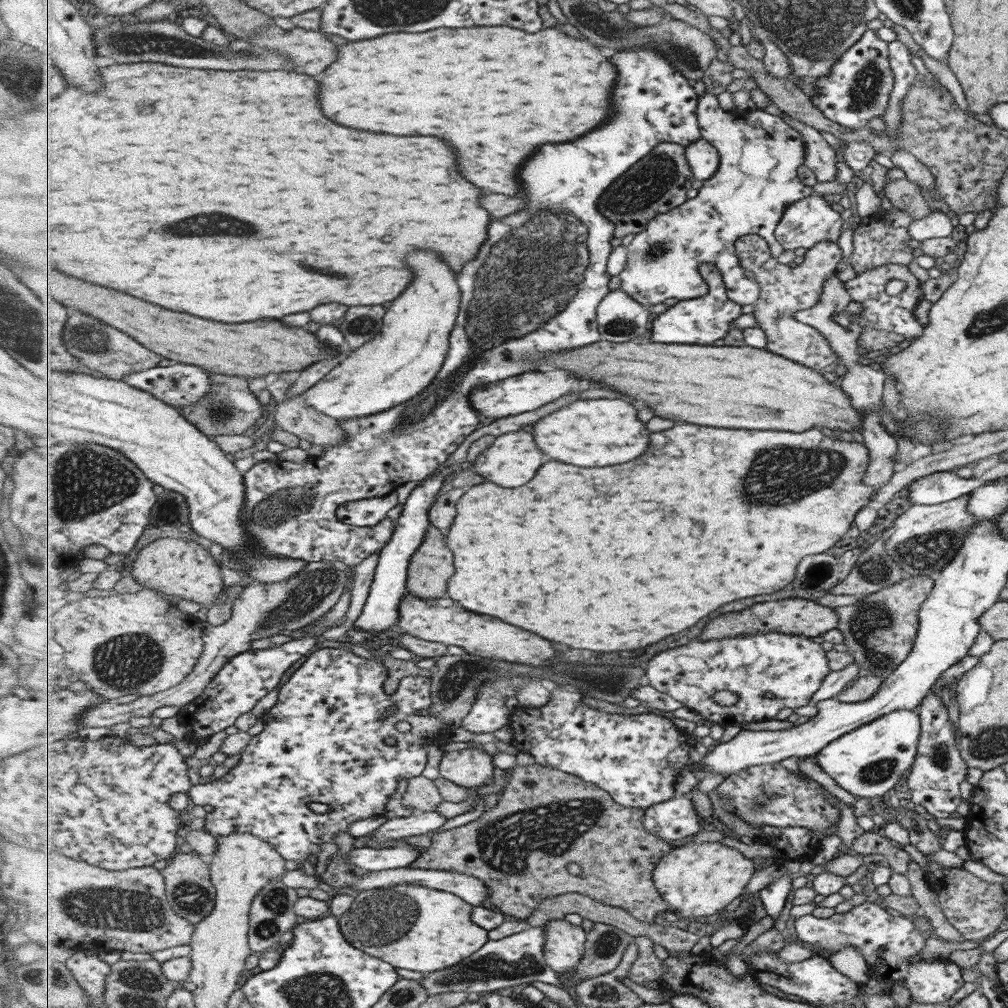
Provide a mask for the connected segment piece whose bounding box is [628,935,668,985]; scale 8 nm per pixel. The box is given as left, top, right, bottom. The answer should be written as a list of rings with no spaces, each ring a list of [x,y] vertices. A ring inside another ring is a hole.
[[[647,935],[635,938],[638,944],[638,959],[631,965],[628,978],[638,984],[646,984],[652,980],[661,978],[667,971],[668,966],[664,960],[659,960],[653,950],[654,939]]]

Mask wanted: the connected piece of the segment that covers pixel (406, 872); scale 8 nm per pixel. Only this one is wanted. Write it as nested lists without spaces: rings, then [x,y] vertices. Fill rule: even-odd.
[[[411,867],[389,869],[384,871],[371,871],[369,876],[363,876],[361,880],[357,880],[353,886],[348,886],[348,888],[357,890],[361,893],[377,888],[385,889],[387,887],[395,887],[395,885],[416,885],[443,892],[451,892],[452,894],[460,896],[463,900],[469,901],[475,907],[481,905],[485,906],[485,903],[483,902],[488,902],[490,900],[490,896],[493,895],[493,893],[491,893],[491,889],[489,889],[483,881],[473,876],[467,876],[457,872]]]

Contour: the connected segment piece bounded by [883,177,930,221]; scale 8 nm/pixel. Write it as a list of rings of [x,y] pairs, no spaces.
[[[906,177],[889,181],[883,188],[885,197],[894,208],[908,214],[912,220],[919,220],[930,213],[929,204],[923,199],[919,187]]]

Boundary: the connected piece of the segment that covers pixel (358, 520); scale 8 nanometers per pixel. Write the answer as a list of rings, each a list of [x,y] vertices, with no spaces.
[[[393,491],[384,497],[349,502],[338,508],[338,516],[347,525],[377,526],[397,506],[397,498],[397,492]]]

